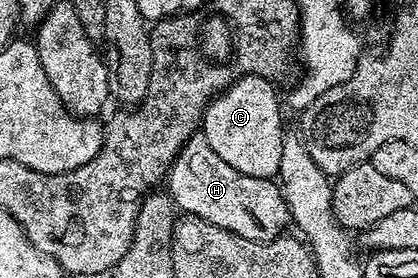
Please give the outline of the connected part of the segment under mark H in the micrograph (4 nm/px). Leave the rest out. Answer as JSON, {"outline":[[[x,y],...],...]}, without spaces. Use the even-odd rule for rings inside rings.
{"outline":[[[201,134],[192,136],[173,159],[167,173],[167,191],[182,213],[215,222],[215,226],[223,226],[243,238],[268,242],[291,224],[282,189],[272,179],[251,178],[227,166]]]}

